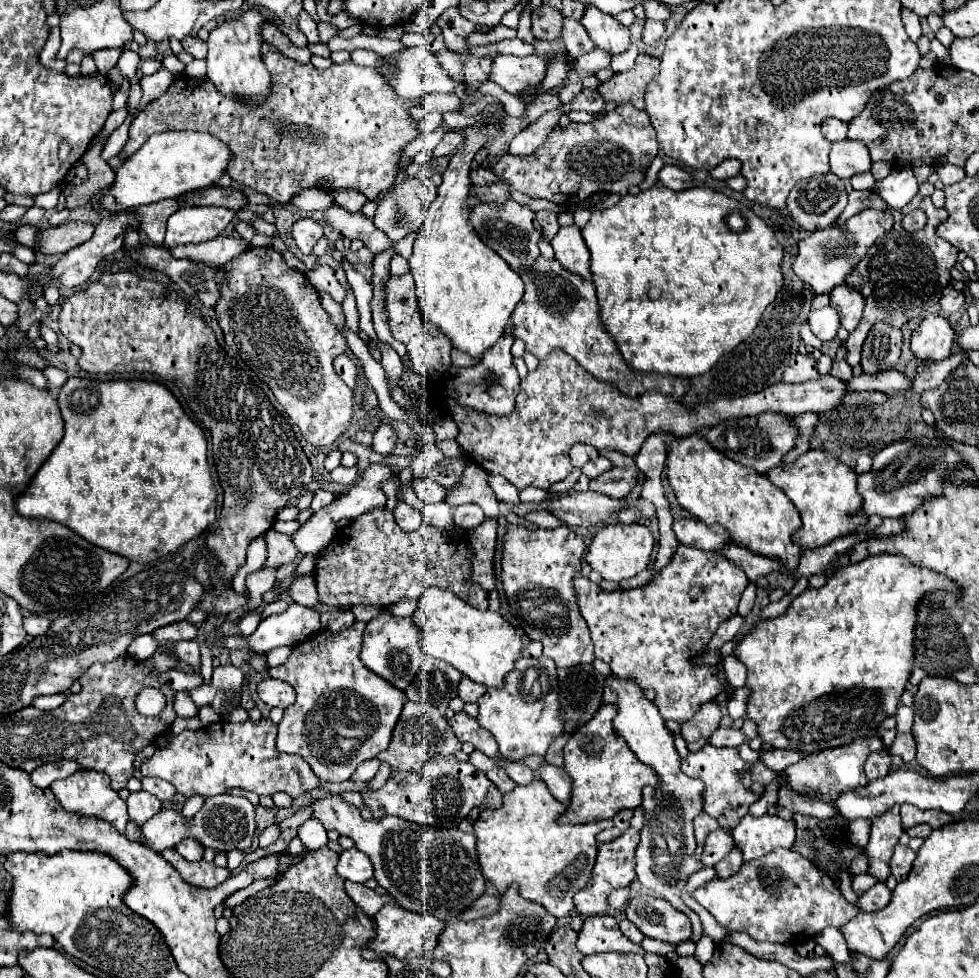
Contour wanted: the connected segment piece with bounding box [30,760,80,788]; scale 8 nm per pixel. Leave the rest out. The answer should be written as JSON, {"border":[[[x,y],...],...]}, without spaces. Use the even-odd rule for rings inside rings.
{"border":[[[62,760],[62,764],[42,764],[38,766],[30,778],[36,786],[40,788],[50,788],[50,784],[54,780],[60,780],[60,778],[66,778],[70,774],[74,774],[80,766],[74,762],[74,760]]]}

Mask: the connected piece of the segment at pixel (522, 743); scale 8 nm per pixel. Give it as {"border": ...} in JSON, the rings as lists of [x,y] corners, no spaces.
{"border":[[[548,656],[516,660],[516,668],[508,674],[508,680],[504,680],[504,688],[488,688],[488,692],[478,700],[478,706],[478,722],[482,728],[492,732],[502,756],[510,760],[522,760],[528,754],[546,756],[550,742],[562,734],[554,660]]]}

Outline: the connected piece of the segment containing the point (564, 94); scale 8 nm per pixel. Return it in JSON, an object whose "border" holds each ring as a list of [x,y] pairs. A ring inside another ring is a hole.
{"border":[[[568,82],[568,84],[564,84],[564,86],[560,88],[560,92],[558,92],[560,104],[570,104],[570,102],[578,96],[580,90],[582,90],[582,84],[580,84],[580,82]]]}

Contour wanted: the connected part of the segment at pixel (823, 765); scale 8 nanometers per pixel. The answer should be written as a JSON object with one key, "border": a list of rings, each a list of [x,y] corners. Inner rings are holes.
{"border":[[[868,736],[868,738],[854,740],[852,744],[840,746],[840,748],[828,748],[828,750],[810,754],[810,756],[802,758],[798,764],[786,768],[788,782],[798,792],[818,790],[818,792],[828,794],[828,796],[836,796],[840,792],[848,792],[848,790],[852,790],[856,786],[866,784],[866,776],[864,776],[864,768],[862,768],[864,766],[864,760],[868,758],[868,754],[880,752],[884,748],[886,746],[884,746],[884,742],[882,742],[880,736]]]}

